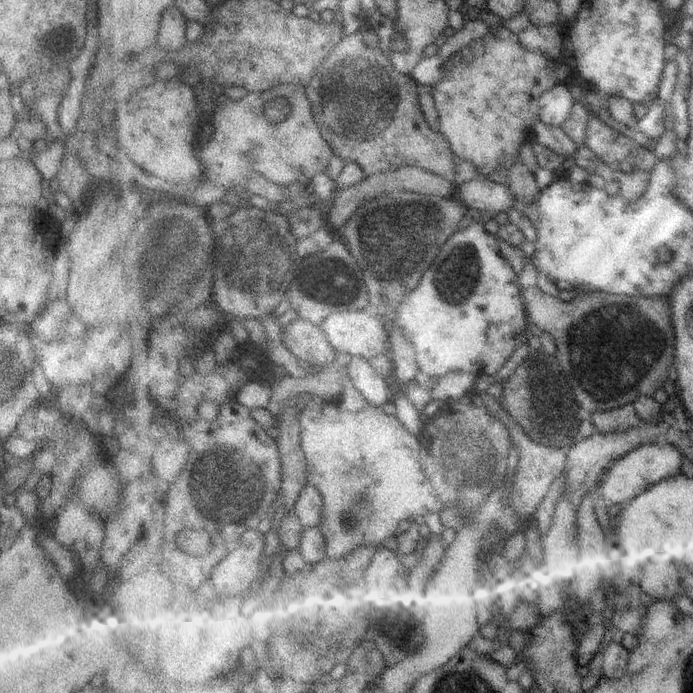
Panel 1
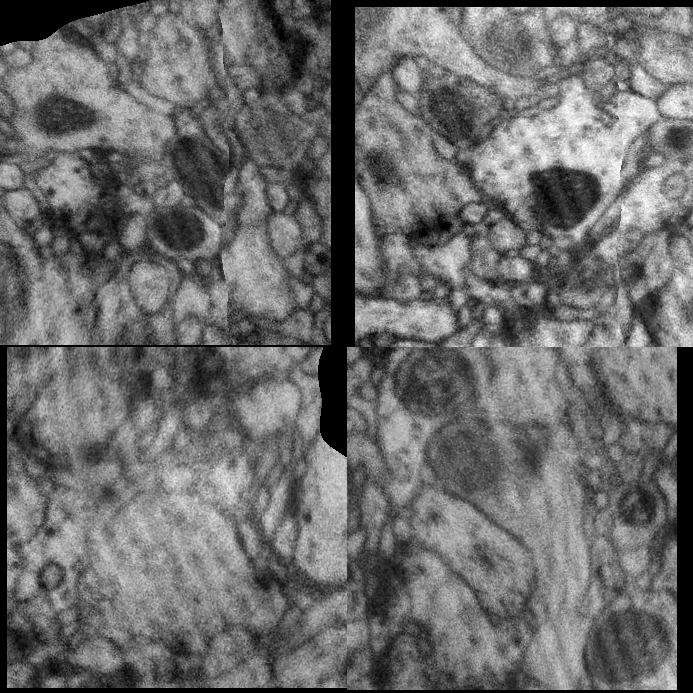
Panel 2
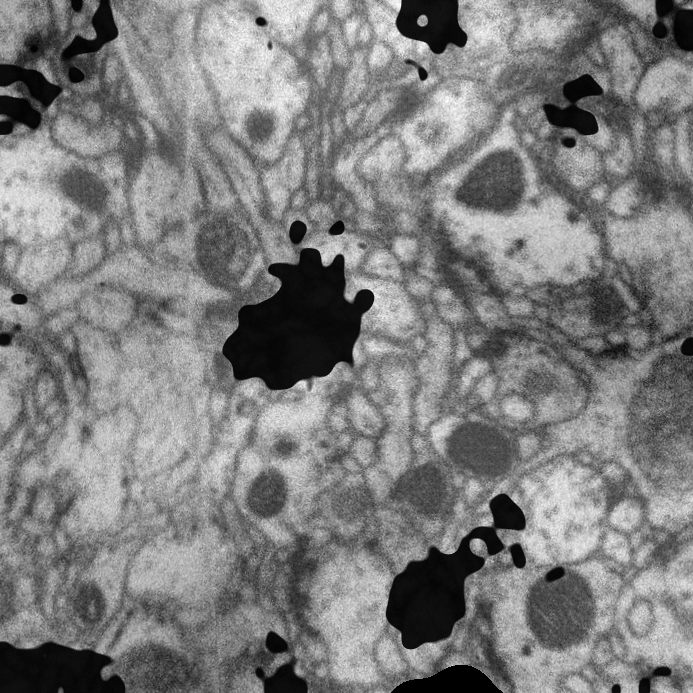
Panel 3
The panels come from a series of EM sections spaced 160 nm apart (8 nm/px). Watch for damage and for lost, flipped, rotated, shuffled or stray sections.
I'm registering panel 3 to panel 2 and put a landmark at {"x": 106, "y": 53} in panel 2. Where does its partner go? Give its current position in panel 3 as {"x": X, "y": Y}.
{"x": 484, "y": 647}

